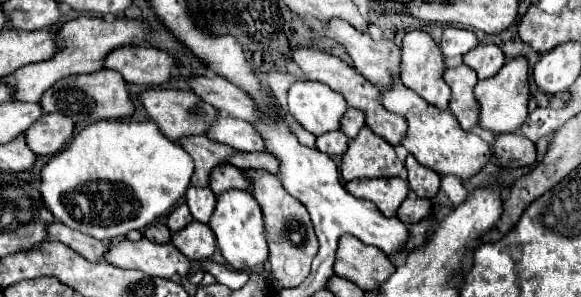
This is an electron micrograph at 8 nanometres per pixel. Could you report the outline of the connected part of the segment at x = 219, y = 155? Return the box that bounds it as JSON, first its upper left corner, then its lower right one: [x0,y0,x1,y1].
[180,135,234,187]

